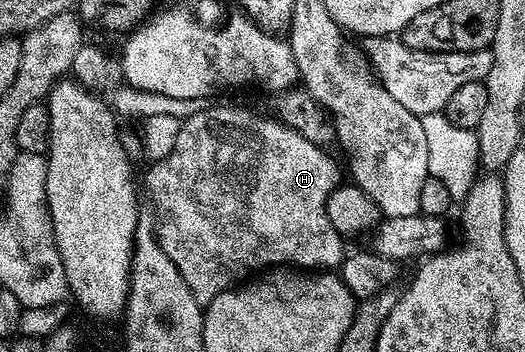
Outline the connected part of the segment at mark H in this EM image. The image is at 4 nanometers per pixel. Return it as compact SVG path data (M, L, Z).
M213 106L210 110L197 110L189 119L186 117L182 121L179 137L175 139L175 148L171 148L171 152L165 158L156 159L150 165L153 167L146 172L145 190L149 193L150 204L153 205L151 213L155 219L159 244L163 252L171 256L171 264L175 264L179 276L183 276L187 288L191 288L197 302L207 304L215 300L219 292L228 290L230 286L240 284L266 268L277 268L282 264L288 264L293 268L304 268L309 272L329 272L340 267L347 255L346 239L334 228L331 220L327 220L325 205L331 192L342 185L343 178L340 168L320 150L321 148L318 143L305 138L298 130L292 130L276 117L260 118L249 110L236 110L233 106Z

